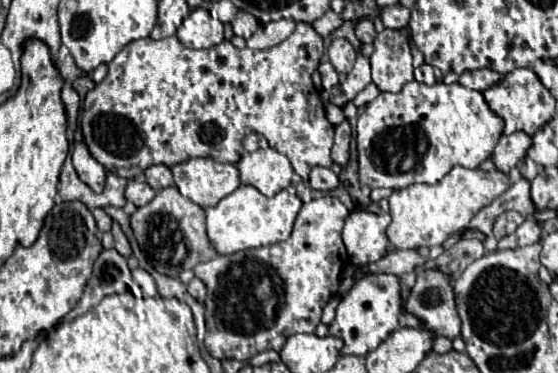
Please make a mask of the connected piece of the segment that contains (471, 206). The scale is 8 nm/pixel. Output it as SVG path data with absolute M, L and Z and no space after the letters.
M454 167L436 185L418 183L418 185L398 189L388 197L390 215L392 215L392 223L388 227L388 239L396 249L442 245L452 233L464 229L482 207L490 205L508 187L510 187L508 175L504 175L498 169L482 171L482 169Z

